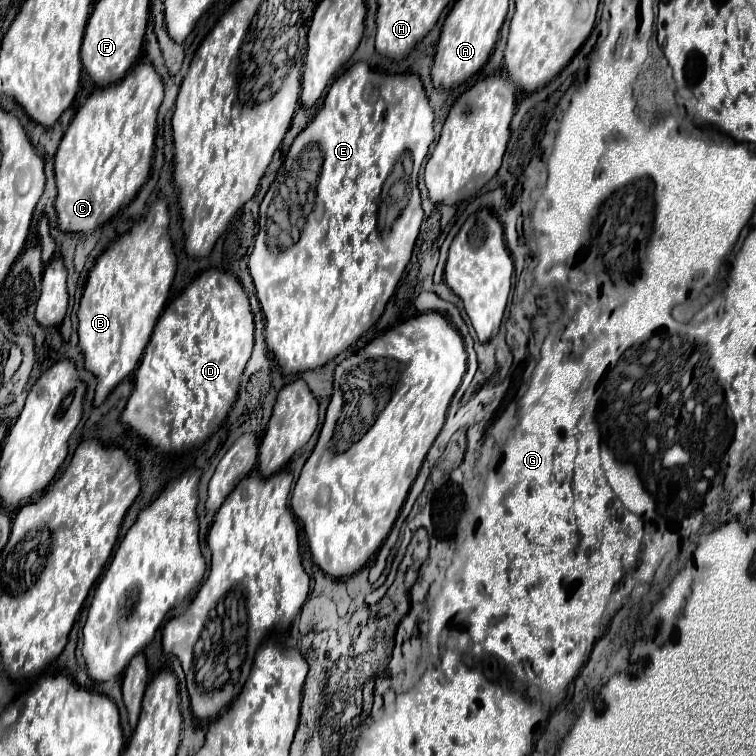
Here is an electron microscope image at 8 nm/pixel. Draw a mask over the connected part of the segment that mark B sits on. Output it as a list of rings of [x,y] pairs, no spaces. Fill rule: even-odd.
[[[156,201],[146,217],[132,227],[130,233],[122,235],[114,241],[96,261],[88,275],[88,283],[78,309],[78,335],[80,335],[80,351],[84,355],[84,367],[96,377],[96,395],[94,407],[102,405],[110,391],[126,379],[140,363],[140,357],[150,341],[152,329],[166,306],[170,293],[170,285],[176,273],[176,259],[172,251],[172,241],[168,237],[168,207],[164,201]]]

